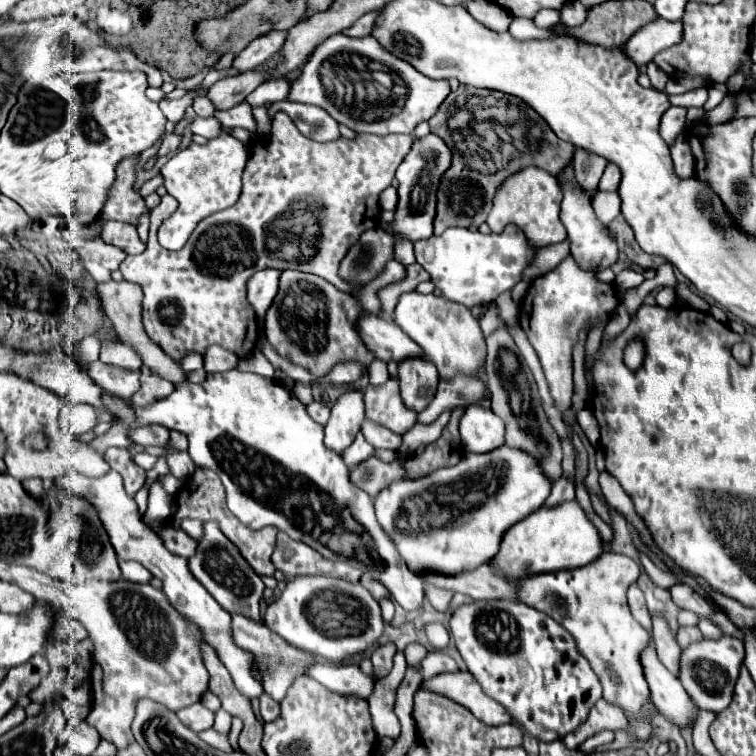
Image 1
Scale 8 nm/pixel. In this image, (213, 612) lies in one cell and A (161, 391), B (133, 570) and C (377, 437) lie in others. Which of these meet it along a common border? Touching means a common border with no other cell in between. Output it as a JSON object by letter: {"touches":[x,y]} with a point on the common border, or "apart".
{"A":"apart","B":{"touches":[140,564]},"C":"apart"}

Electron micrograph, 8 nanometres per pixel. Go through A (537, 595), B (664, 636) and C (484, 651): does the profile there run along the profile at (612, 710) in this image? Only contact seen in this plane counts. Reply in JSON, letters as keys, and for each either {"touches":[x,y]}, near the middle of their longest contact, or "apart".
{"A":{"touches":[621,707]},"B":"apart","C":{"touches":[584,721]}}

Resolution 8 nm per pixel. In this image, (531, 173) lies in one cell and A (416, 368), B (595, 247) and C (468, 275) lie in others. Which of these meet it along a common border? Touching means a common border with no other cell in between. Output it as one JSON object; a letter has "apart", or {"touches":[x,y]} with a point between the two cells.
{"A":"apart","B":{"touches":[559,207]},"C":{"touches":[522,232]}}

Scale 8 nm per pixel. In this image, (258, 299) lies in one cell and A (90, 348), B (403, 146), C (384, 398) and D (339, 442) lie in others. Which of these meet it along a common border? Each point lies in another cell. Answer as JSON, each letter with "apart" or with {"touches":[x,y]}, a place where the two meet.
{"A":"apart","B":{"touches":[246,290]},"C":"apart","D":"apart"}

